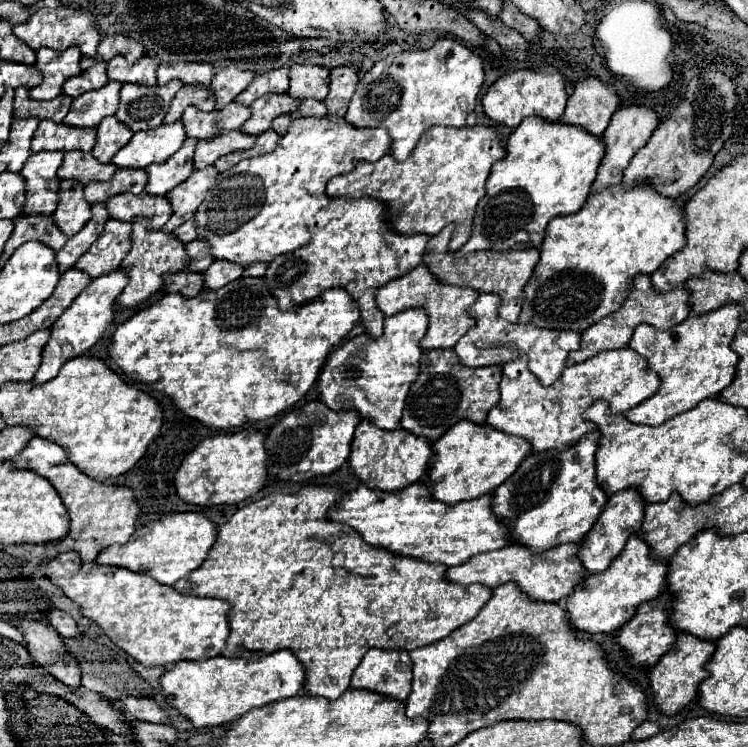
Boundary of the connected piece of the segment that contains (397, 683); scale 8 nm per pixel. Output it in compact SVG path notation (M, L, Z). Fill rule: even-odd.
M369 650L355 668L351 688L371 690L405 702L411 692L411 660L407 650Z

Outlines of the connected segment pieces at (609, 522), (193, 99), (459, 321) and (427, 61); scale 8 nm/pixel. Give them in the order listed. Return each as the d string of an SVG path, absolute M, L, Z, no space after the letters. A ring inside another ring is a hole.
M623 490L613 494L607 500L605 510L601 512L599 520L595 522L595 526L589 530L589 534L583 538L581 542L581 552L577 556L581 556L581 564L585 564L585 572L589 574L599 574L603 570L609 568L611 560L619 556L619 552L623 550L625 542L629 540L631 534L637 532L637 528L641 528L641 516L645 510L645 502L641 500L641 496L635 490Z
M183 86L175 94L175 98L171 100L171 106L169 106L169 110L167 110L165 118L163 118L163 124L177 122L187 106L195 106L195 108L199 108L203 112L211 112L215 108L215 100L213 98L215 96L203 86Z
M419 264L409 274L379 288L375 300L377 300L377 306L381 306L381 312L385 316L393 316L395 312L403 312L409 308L423 308L429 316L429 328L427 328L425 338L421 340L421 348L423 350L445 350L445 348L453 348L457 340L473 326L473 318L467 316L467 310L477 300L477 292L471 288L439 284L429 274L429 270L423 264Z
M441 38L429 50L407 50L397 56L387 56L385 60L377 62L369 72L365 72L349 102L345 120L349 120L355 128L385 128L391 136L389 154L395 160L403 162L411 156L419 138L431 126L451 126L451 128L465 126L467 114L471 114L475 110L477 94L483 84L483 76L485 76L483 62L473 50L459 44L457 40Z

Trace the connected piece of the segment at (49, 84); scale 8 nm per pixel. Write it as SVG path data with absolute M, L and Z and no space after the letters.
M51 48L37 50L35 66L43 76L43 82L37 88L29 90L29 98L53 100L55 96L59 96L65 80L81 72L79 60L81 60L81 52L77 52L77 48L67 48L65 52L57 52Z

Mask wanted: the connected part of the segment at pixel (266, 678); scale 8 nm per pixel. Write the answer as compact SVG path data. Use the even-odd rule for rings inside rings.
M279 650L273 654L261 656L259 660L215 656L203 662L177 662L169 670L165 670L165 674L159 678L159 688L169 698L171 708L177 708L177 712L183 718L187 718L195 728L207 728L207 726L221 726L221 724L233 722L235 718L243 716L253 708L263 708L277 700L297 696L303 692L303 682L305 682L303 664L295 658L291 650Z

